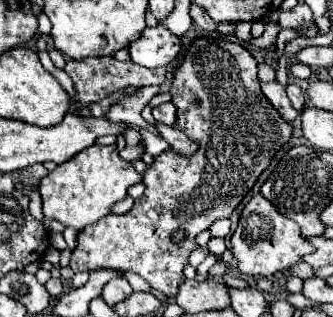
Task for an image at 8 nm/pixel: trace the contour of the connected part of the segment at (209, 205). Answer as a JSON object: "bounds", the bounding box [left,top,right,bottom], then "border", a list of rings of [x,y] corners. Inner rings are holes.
{"bounds":[69,39,293,297],"border":[[[197,39],[187,51],[181,67],[175,71],[175,81],[171,87],[173,105],[177,107],[177,123],[175,127],[183,131],[191,141],[199,143],[199,149],[185,157],[175,149],[165,149],[161,155],[153,157],[153,163],[143,173],[145,193],[135,199],[135,205],[125,215],[107,215],[103,221],[95,225],[87,225],[87,229],[79,231],[77,247],[73,249],[73,257],[69,267],[79,271],[95,271],[95,269],[115,269],[115,271],[133,271],[141,275],[153,289],[165,293],[167,297],[175,297],[179,285],[183,283],[183,267],[189,263],[189,253],[197,249],[195,237],[201,231],[207,231],[213,221],[229,217],[241,199],[251,191],[259,175],[269,167],[273,155],[289,143],[293,135],[293,125],[279,117],[279,111],[263,97],[257,77],[257,61],[255,57],[241,47],[239,43],[221,41],[221,39]],[[175,229],[185,229],[187,239],[181,245],[171,243],[171,233]]]}

